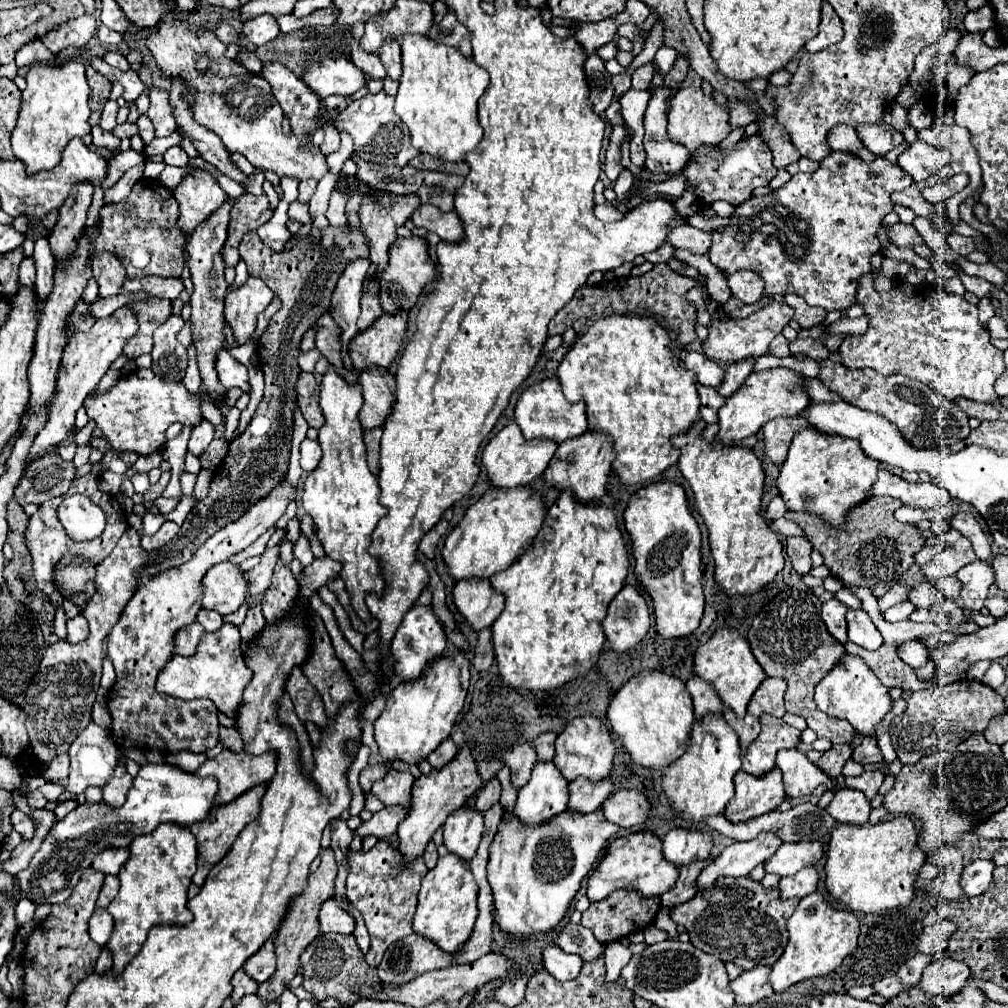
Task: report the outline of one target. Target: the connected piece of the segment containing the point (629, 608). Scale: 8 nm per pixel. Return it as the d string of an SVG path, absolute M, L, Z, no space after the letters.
M623 586L609 604L609 612L603 620L603 632L611 650L625 652L645 638L649 624L651 618L645 598L633 586Z

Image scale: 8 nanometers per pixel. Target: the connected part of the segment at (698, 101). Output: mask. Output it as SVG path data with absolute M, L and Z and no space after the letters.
M681 88L675 94L671 110L669 110L671 142L685 146L689 152L697 152L697 148L701 146L719 146L729 132L731 132L729 112L723 106L717 106L711 96L705 96L699 88Z

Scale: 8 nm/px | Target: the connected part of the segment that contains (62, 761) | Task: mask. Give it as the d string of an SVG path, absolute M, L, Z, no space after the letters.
M68 754L57 755L47 766L43 768L45 780L63 780L69 774L69 756Z

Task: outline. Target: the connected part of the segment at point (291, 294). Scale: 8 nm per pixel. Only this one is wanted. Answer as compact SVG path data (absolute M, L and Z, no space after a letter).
M325 228L321 246L311 248L309 236L307 236L299 240L289 252L275 252L269 246L265 246L263 240L255 232L249 232L241 240L239 254L241 254L241 260L245 260L249 274L261 278L275 292L275 296L283 302L281 310L271 318L267 332L259 338L259 344L257 344L261 370L265 374L265 394L263 394L261 404L257 406L257 412L247 424L245 432L231 442L227 456L215 470L209 496L201 500L187 514L185 522L181 524L181 532L169 544L149 554L149 564L139 572L141 578L155 576L167 568L179 566L187 562L189 558L193 558L197 548L207 538L211 538L217 530L221 530L229 522L235 522L237 518L241 518L241 514L245 514L245 508L253 506L257 498L265 498L269 490L275 490L281 484L281 480L287 474L289 456L291 456L293 414L297 408L295 384L299 378L297 354L301 352L299 342L303 334L311 326L315 326L317 318L329 308L331 294L345 266L353 258L369 256L369 248L361 230L351 232L349 228Z

